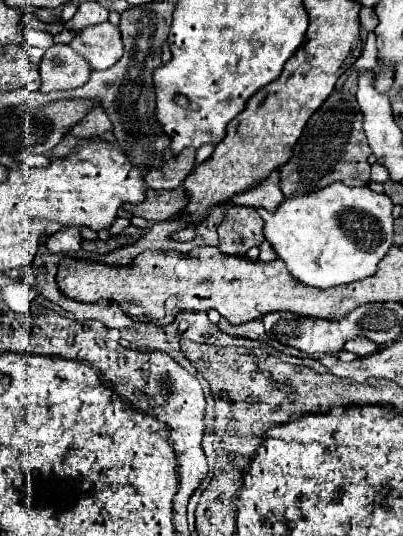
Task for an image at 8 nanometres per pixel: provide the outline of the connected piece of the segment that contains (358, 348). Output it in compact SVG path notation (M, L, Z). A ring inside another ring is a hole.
M348 340L348 344L344 344L348 352L358 354L358 356L368 356L376 352L376 344L374 342L364 342L364 340Z

